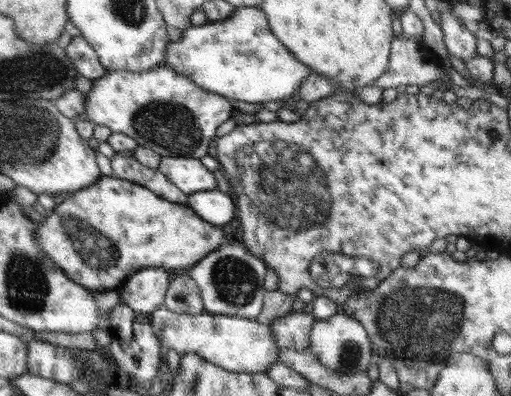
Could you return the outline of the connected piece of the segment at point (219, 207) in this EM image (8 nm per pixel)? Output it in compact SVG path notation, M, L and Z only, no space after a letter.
M218 189L189 194L186 205L217 228L223 229L235 217L233 196Z

